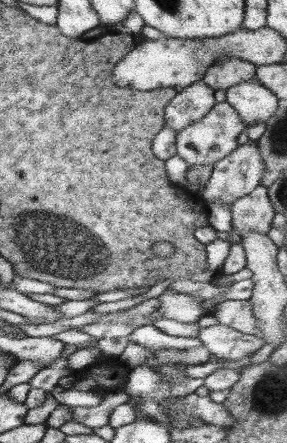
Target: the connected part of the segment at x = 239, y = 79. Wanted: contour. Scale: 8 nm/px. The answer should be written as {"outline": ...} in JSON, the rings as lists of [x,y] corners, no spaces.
{"outline":[[[223,59],[213,63],[202,81],[214,92],[229,89],[256,77],[257,66],[241,59]]]}

